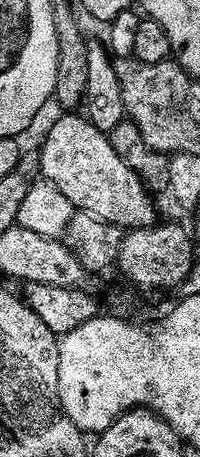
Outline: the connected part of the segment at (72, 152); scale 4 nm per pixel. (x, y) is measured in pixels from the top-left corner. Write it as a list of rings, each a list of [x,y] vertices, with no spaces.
[[[63,114],[51,124],[43,145],[37,148],[42,179],[53,182],[76,210],[82,210],[121,229],[147,228],[156,223],[152,193],[113,150],[108,133],[90,123],[83,114]]]

